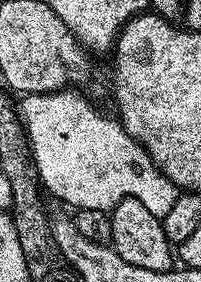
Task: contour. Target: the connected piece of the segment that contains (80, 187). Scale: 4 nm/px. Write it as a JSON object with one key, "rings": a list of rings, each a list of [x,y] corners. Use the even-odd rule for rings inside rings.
{"rings":[[[79,90],[33,92],[18,101],[23,131],[27,134],[27,143],[31,145],[31,157],[40,185],[48,193],[51,191],[57,199],[72,204],[75,210],[84,208],[110,213],[117,202],[125,198],[137,198],[137,202],[142,202],[149,209],[149,214],[160,218],[169,214],[173,202],[179,197],[180,189],[169,178],[165,178],[165,174],[149,158],[147,149],[142,148],[123,129],[114,115],[106,116],[101,109],[94,108],[81,93],[75,91]]]}

